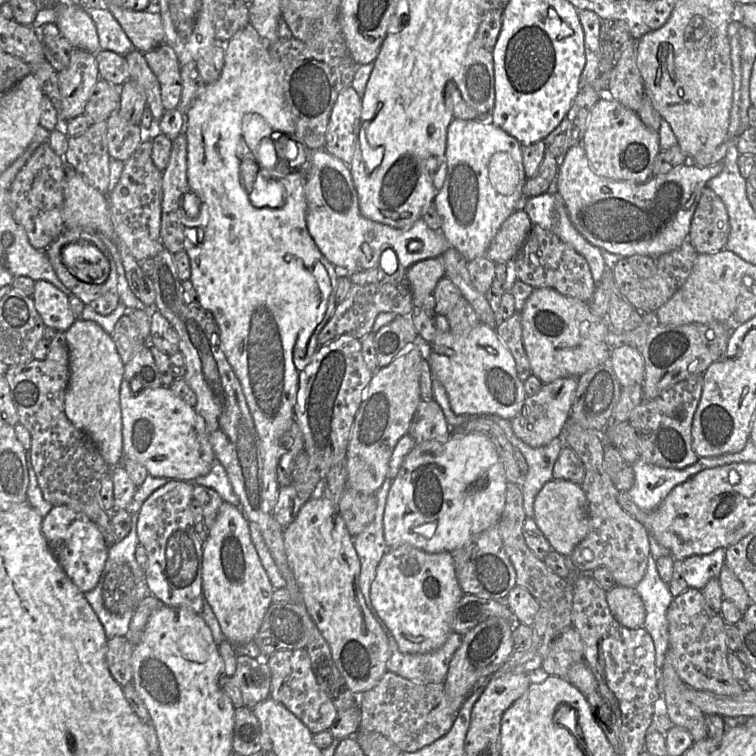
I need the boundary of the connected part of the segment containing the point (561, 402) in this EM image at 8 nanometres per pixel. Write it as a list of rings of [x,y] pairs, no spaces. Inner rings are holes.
[[[577,377],[559,378],[549,384],[543,384],[535,395],[527,396],[520,412],[511,420],[515,435],[533,448],[547,445],[561,436],[570,417],[577,386]]]

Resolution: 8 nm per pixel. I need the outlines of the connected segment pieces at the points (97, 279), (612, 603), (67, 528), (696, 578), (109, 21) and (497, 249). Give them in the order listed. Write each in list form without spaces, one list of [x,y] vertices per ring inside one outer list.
[[[69,243],[63,247],[61,258],[69,272],[80,281],[102,284],[109,276],[110,266],[107,258],[92,243]]]
[[[615,585],[606,592],[606,600],[612,615],[624,627],[643,627],[646,610],[643,600],[635,588]]]
[[[66,505],[53,506],[42,519],[41,532],[69,579],[84,594],[93,590],[108,558],[108,546],[95,523]]]
[[[726,548],[683,560],[684,577],[689,587],[701,590],[711,578],[717,578],[725,562]]]
[[[84,8],[92,18],[99,38],[101,50],[113,51],[126,56],[135,49],[125,31],[106,8]]]
[[[514,210],[499,228],[485,255],[494,263],[514,260],[533,224],[524,210]]]

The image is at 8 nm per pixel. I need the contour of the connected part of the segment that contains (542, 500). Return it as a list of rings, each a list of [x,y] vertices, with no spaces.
[[[567,480],[547,482],[535,498],[533,520],[553,550],[569,557],[589,531],[588,502],[581,486]]]

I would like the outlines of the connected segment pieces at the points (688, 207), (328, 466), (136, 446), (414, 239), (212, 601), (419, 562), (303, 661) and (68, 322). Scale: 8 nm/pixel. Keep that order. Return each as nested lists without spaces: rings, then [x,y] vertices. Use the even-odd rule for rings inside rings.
[[[580,143],[570,147],[564,153],[563,160],[558,165],[555,191],[564,202],[570,221],[590,244],[623,258],[635,254],[655,258],[675,249],[688,239],[691,220],[701,192],[710,179],[721,173],[723,167],[723,160],[709,166],[697,166],[692,161],[688,161],[666,174],[652,176],[643,183],[615,181],[598,176],[593,172]]]
[[[349,334],[319,346],[311,362],[300,372],[295,421],[303,435],[304,450],[315,459],[324,480],[330,470],[346,458],[355,415],[372,375],[363,359],[360,340]]]
[[[123,379],[120,386],[120,407],[122,418],[122,434],[123,434],[123,453],[124,457],[129,457],[141,465],[143,465],[148,474],[153,477],[166,478],[169,480],[178,480],[186,482],[194,482],[194,480],[200,476],[207,475],[213,466],[215,455],[212,449],[212,445],[209,440],[207,427],[204,419],[200,416],[187,402],[182,400],[176,394],[174,394],[169,387],[161,386],[159,388],[144,388],[140,393],[134,394],[130,389],[130,382]]]
[[[325,149],[312,150],[311,168],[305,175],[308,232],[323,256],[346,274],[380,267],[380,256],[388,248],[395,251],[398,267],[405,269],[421,260],[441,256],[450,248],[443,234],[429,228],[422,218],[404,229],[365,218],[359,209],[358,194],[349,166]],[[363,244],[368,245],[370,252],[363,250]]]
[[[223,502],[203,543],[203,596],[212,608],[225,639],[233,646],[253,642],[272,604],[274,588],[253,545],[249,521],[241,508]]]
[[[411,545],[388,548],[380,560],[370,587],[370,597],[380,618],[406,654],[433,652],[452,632],[456,605],[463,597],[452,553],[428,553]]]
[[[306,649],[280,650],[267,662],[271,671],[271,698],[292,712],[314,734],[328,731],[337,716],[337,709],[319,686]]]
[[[35,281],[32,299],[45,326],[65,332],[75,322],[76,317],[70,309],[68,296],[52,283]]]

